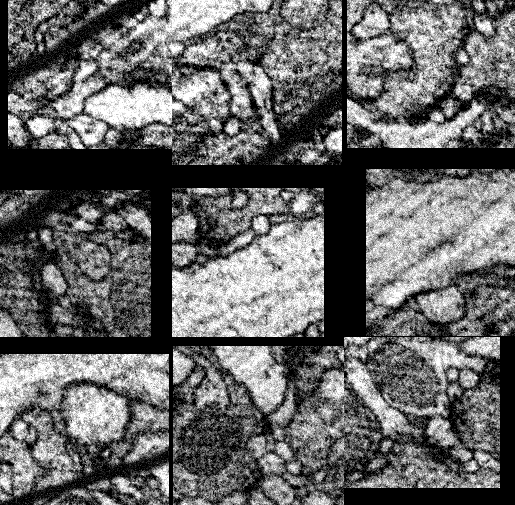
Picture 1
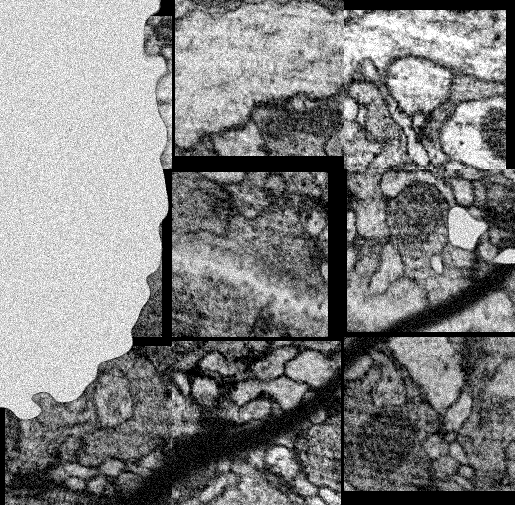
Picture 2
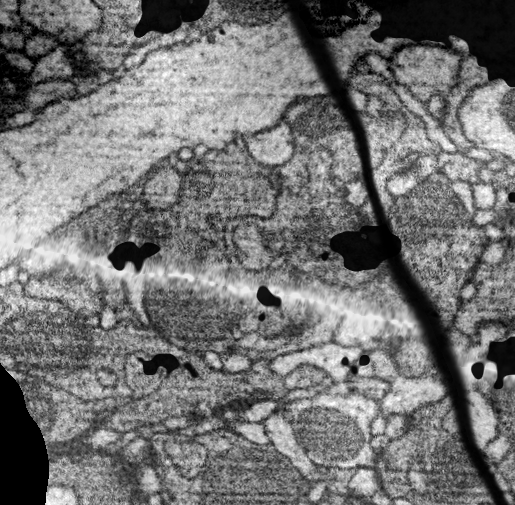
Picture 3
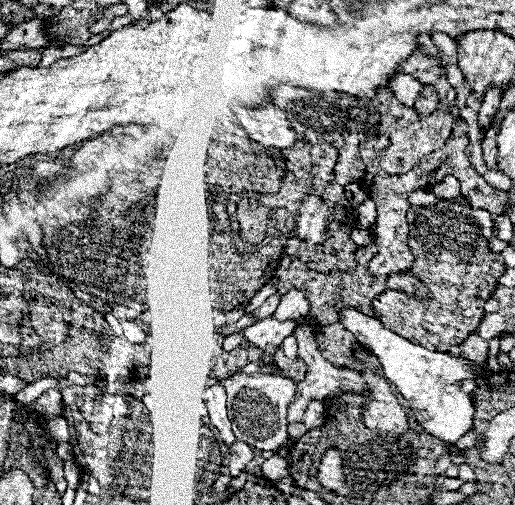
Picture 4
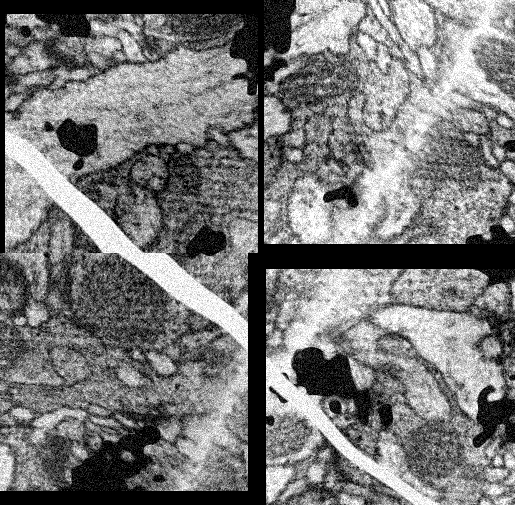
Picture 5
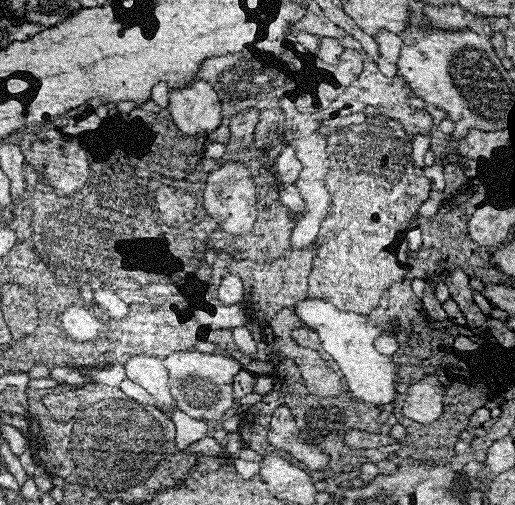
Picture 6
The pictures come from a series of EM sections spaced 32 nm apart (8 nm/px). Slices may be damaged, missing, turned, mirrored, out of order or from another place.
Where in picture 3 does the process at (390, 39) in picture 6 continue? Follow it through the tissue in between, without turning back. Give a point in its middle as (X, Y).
(437, 107)

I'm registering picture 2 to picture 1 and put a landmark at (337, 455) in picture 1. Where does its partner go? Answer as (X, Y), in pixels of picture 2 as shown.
(512, 458)

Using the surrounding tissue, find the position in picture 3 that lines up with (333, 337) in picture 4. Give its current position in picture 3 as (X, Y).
(411, 354)

